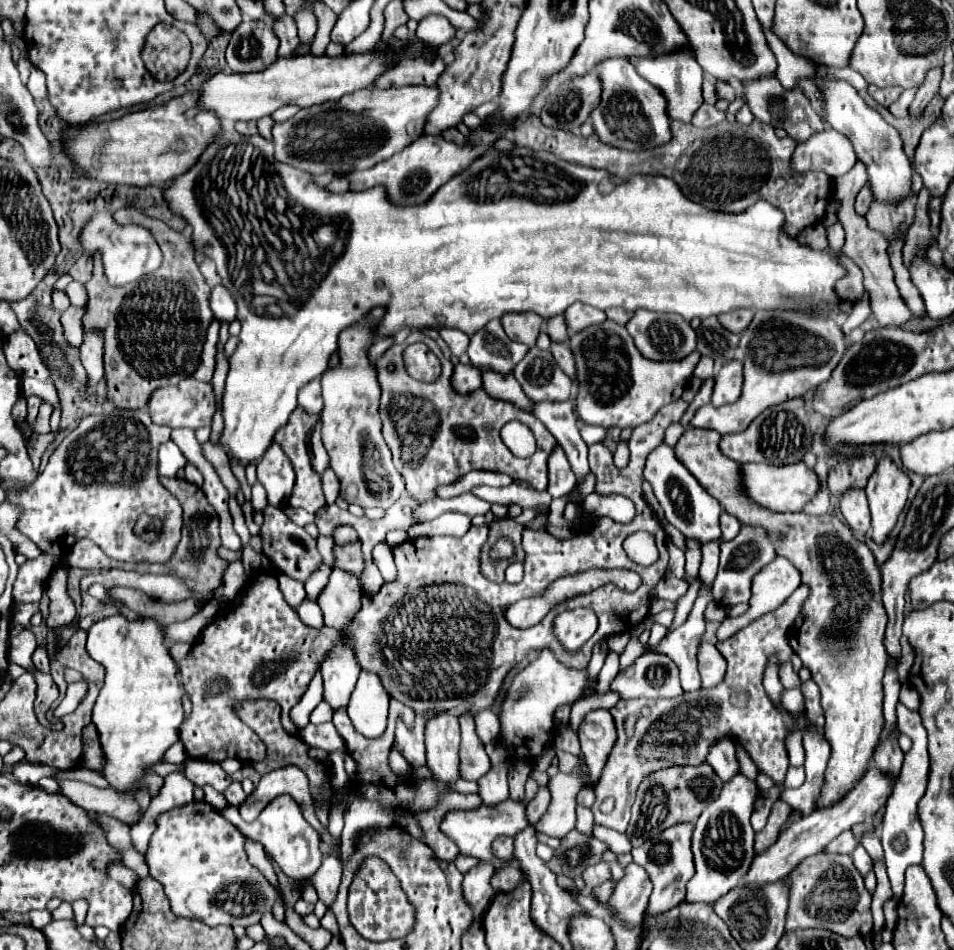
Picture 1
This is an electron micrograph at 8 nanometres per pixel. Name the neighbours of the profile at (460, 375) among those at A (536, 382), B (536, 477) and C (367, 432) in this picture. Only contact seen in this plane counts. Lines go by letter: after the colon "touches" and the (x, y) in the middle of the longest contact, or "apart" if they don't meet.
A: apart
B: touches (455, 390)
C: apart

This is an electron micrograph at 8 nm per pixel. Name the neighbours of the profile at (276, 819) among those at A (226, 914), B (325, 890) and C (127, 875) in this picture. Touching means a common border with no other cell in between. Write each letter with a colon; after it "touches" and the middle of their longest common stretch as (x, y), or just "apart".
A: touches (233, 824)
B: touches (319, 867)
C: apart

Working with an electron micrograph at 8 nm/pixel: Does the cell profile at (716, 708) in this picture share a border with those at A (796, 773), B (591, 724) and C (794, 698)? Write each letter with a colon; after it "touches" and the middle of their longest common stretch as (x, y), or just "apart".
A: touches (784, 776)
B: touches (611, 747)
C: touches (803, 700)

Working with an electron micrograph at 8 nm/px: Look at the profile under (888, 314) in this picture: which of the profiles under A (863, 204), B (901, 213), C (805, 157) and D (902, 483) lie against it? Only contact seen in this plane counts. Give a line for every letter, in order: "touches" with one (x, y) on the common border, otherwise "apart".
A: touches (855, 201)
B: touches (877, 230)
C: touches (847, 171)
D: apart

